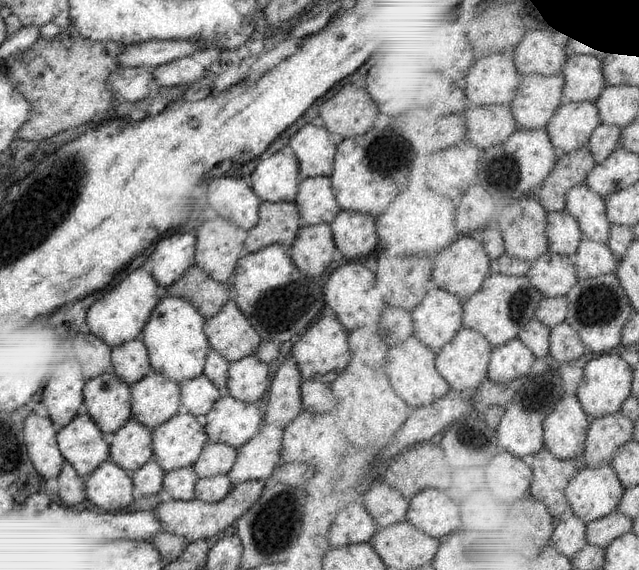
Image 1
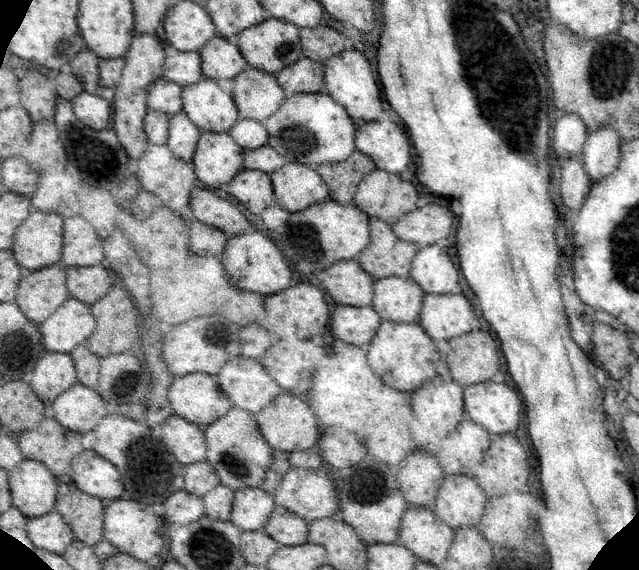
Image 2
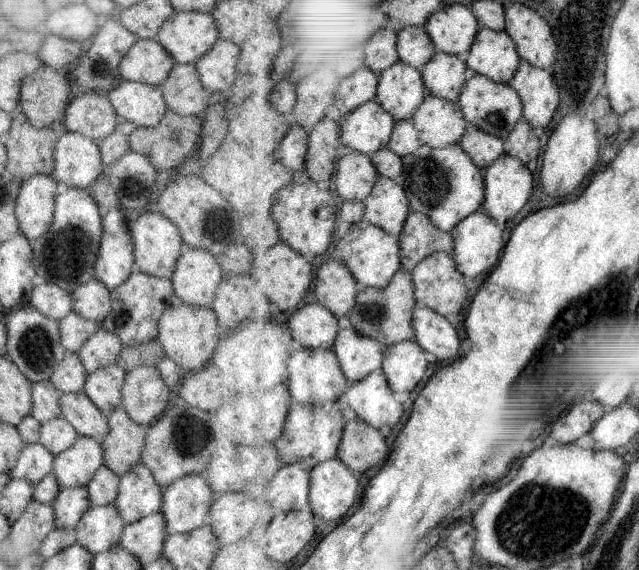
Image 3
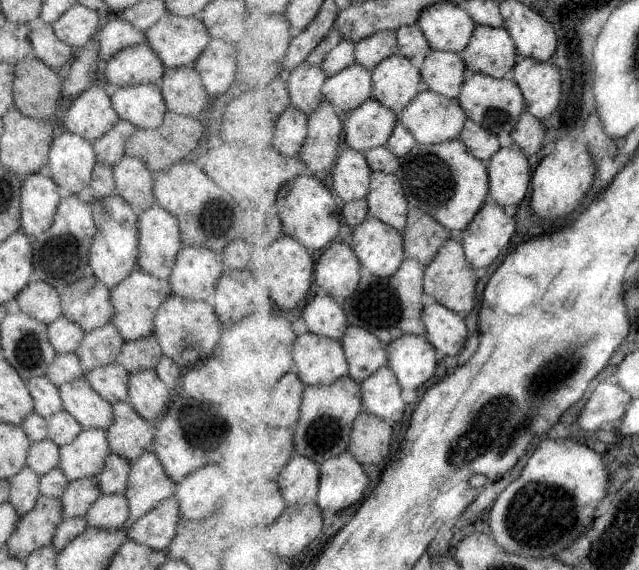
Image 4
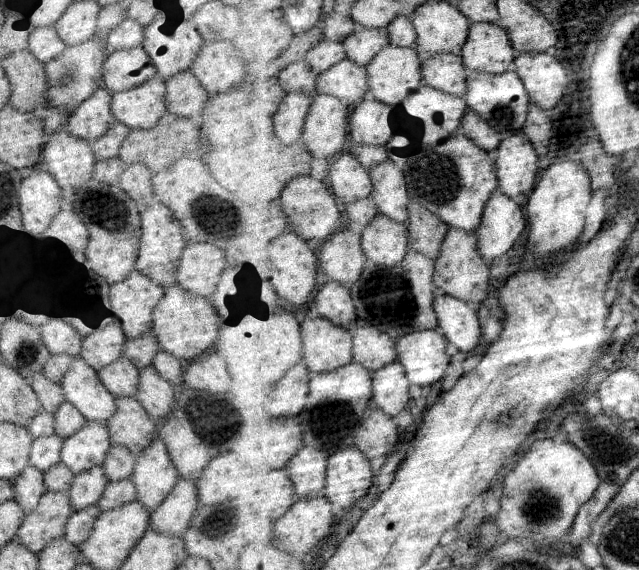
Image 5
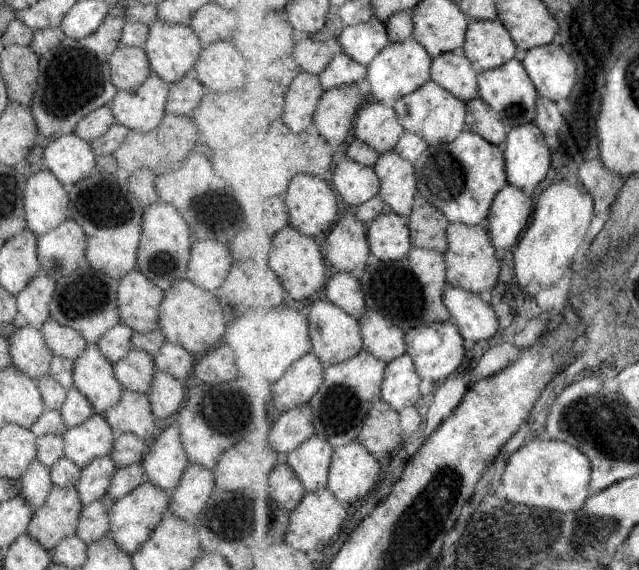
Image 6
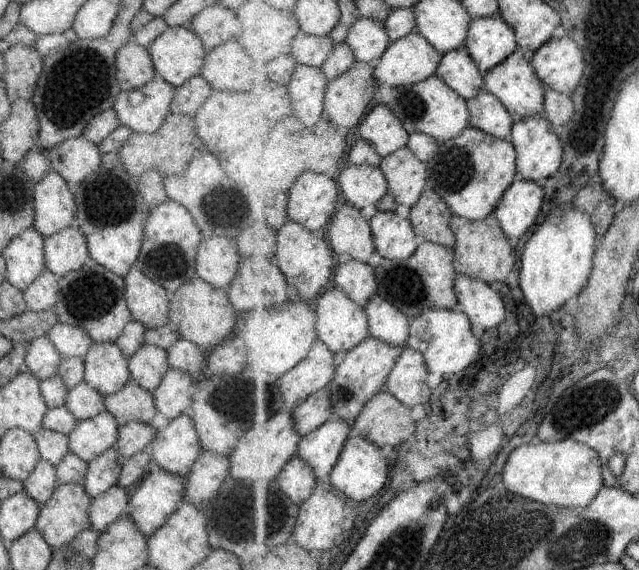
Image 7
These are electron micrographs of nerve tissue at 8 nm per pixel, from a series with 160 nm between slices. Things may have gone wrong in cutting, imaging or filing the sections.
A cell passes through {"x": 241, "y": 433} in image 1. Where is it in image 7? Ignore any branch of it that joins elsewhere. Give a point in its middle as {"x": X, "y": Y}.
{"x": 385, "y": 131}

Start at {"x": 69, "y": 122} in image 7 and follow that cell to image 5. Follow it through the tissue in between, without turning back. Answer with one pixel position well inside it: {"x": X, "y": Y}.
{"x": 70, "y": 78}

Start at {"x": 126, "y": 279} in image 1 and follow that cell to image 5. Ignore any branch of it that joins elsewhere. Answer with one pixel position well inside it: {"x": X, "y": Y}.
{"x": 518, "y": 162}

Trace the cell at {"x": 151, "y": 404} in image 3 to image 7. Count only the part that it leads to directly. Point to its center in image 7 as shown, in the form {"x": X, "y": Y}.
{"x": 174, "y": 394}

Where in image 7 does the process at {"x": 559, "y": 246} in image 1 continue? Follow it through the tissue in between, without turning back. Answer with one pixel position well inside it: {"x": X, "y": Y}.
{"x": 147, "y": 366}

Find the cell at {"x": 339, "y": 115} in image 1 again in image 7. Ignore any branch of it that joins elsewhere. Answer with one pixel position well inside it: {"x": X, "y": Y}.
{"x": 388, "y": 423}

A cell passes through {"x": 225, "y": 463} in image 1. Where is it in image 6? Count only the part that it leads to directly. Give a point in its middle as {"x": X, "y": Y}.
{"x": 345, "y": 71}

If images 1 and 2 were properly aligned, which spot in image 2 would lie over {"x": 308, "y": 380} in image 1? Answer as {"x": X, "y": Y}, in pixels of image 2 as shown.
{"x": 233, "y": 245}

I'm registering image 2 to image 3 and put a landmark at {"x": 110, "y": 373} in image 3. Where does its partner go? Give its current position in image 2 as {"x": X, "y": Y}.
{"x": 272, "y": 507}

